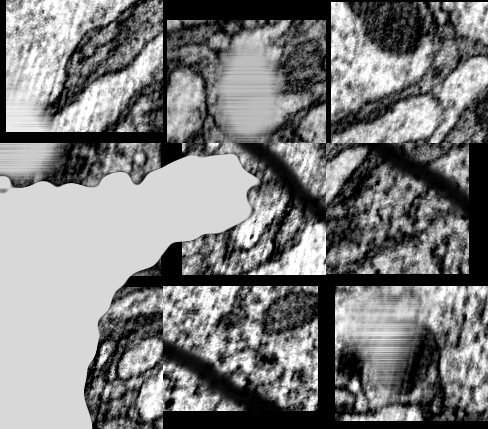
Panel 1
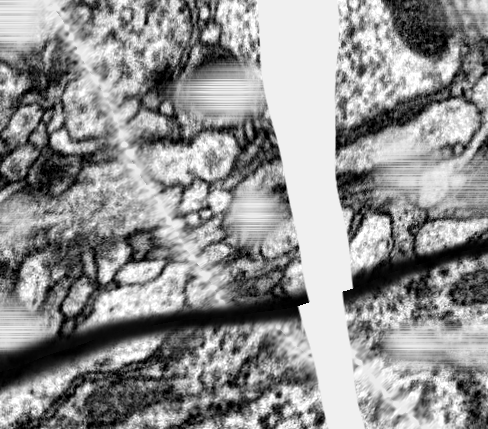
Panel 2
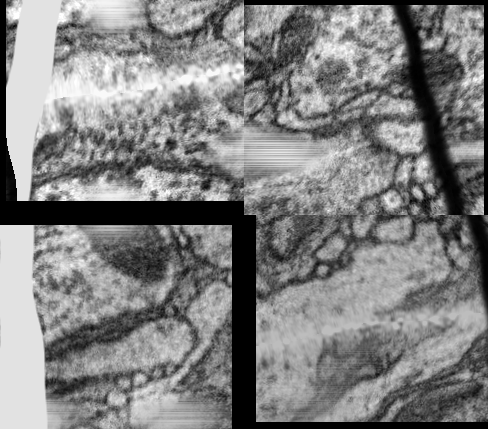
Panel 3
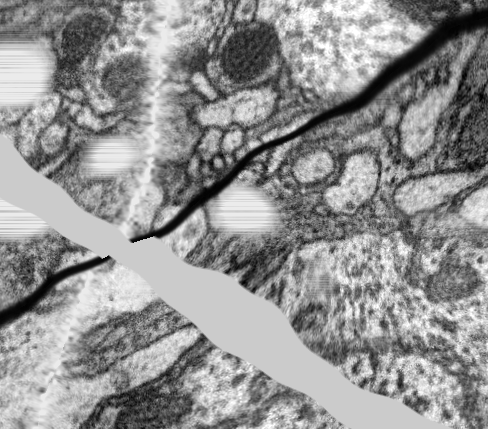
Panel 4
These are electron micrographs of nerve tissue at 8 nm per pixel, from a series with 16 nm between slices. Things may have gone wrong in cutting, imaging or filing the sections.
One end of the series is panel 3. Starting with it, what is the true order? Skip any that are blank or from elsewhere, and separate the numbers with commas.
3, 2, 1, 4

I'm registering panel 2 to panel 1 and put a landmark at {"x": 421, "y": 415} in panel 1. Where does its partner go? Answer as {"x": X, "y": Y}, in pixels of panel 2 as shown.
{"x": 236, "y": 140}

